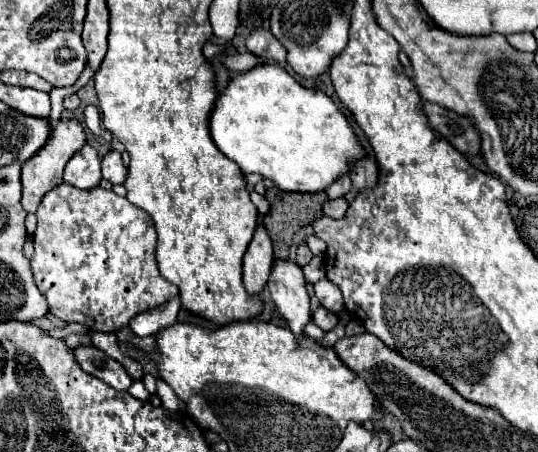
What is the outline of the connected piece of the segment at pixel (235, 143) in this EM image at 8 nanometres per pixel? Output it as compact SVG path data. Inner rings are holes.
M258 64L228 82L228 86L216 96L208 122L210 136L218 150L234 160L244 174L262 174L270 178L286 192L318 192L334 182L340 174L348 172L350 162L364 154L346 116L324 92L300 86L278 64Z

